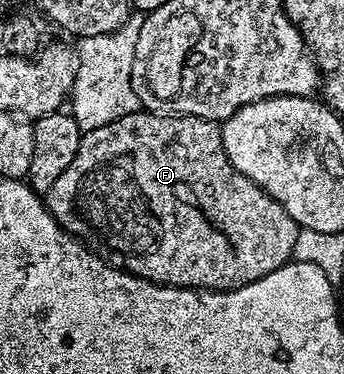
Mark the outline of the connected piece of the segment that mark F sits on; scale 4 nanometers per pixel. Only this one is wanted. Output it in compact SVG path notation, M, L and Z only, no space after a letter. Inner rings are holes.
M137 111L134 113L127 113L125 117L121 117L120 120L115 121L112 125L107 125L106 127L98 127L97 129L85 132L80 139L80 146L78 147L78 156L82 157L84 161L90 161L90 167L96 163L96 161L100 161L100 159L106 159L104 163L102 163L102 167L100 167L100 178L108 179L113 175L117 175L120 177L123 184L130 185L132 189L136 189L136 193L140 193L140 201L144 201L144 209L148 209L148 213L140 213L140 217L152 217L152 221L156 221L156 235L160 237L160 245L162 245L162 241L168 237L168 239L172 239L174 235L176 237L186 237L188 239L188 245L190 245L190 241L192 241L192 245L208 245L208 233L230 233L230 245L222 245L222 251L226 251L226 255L224 255L224 259L226 259L226 269L224 269L224 259L222 259L222 267L220 267L220 261L216 261L214 259L214 263L218 263L218 267L212 271L212 259L196 259L196 261L192 261L190 257L186 257L184 253L180 255L180 253L176 253L174 249L166 249L166 247L162 247L164 251L156 250L154 255L146 255L146 259L140 259L140 261L134 261L134 263L130 263L130 265L126 266L124 269L124 239L128 239L128 233L136 233L136 229L132 229L132 221L128 221L128 213L88 213L88 191L86 189L79 189L78 194L75 197L74 209L78 214L79 220L84 223L84 233L89 237L90 240L96 241L96 246L94 246L95 252L97 254L103 255L108 264L118 268L123 269L125 273L134 273L138 277L147 277L151 279L151 277L156 274L156 272L162 273L164 271L164 259L166 259L166 273L168 273L168 277L166 277L166 285L173 285L175 289L199 289L201 291L223 291L226 289L236 289L239 285L255 285L258 279L262 279L267 273L272 273L276 269L281 269L284 265L287 265L290 258L293 256L294 250L297 248L297 234L298 234L298 226L295 221L293 221L291 215L279 205L272 196L270 196L267 191L262 188L260 185L255 185L249 177L246 175L242 175L239 173L235 167L233 167L230 159L226 155L226 151L224 150L224 144L222 143L222 135L220 134L221 126L214 121L207 121L206 119L202 119L201 117L182 117L179 115L165 115L162 113L154 113L151 111Z

